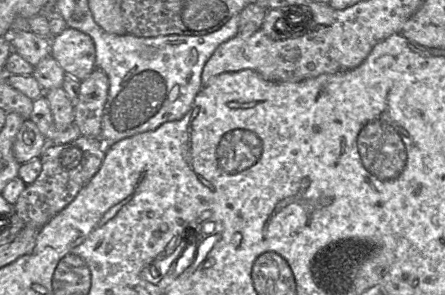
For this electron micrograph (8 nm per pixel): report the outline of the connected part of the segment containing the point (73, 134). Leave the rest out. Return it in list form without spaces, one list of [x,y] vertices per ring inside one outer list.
[[[44,94],[33,101],[30,120],[37,125],[49,142],[48,144],[69,143],[81,136],[81,132],[75,124],[71,124],[64,131],[56,129],[50,106]]]

